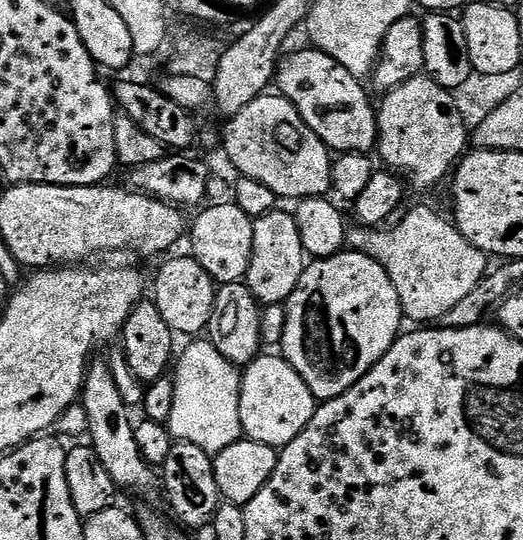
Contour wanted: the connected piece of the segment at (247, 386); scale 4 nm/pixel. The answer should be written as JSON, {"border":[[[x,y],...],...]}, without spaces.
{"border":[[[260,355],[242,373],[240,391],[240,423],[243,434],[256,443],[271,445],[281,450],[283,445],[292,443],[312,419],[316,408],[316,398],[304,383],[299,373],[281,355],[266,357]]]}

